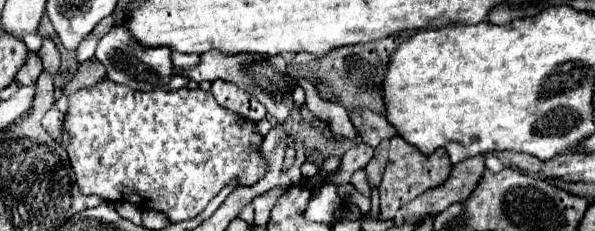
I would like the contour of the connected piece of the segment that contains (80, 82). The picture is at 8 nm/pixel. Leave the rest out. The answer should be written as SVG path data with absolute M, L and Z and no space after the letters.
M89 59L89 61L81 63L79 67L81 67L81 69L77 71L75 79L73 79L71 83L67 83L67 87L63 89L63 95L75 93L77 89L89 87L89 85L95 85L95 83L107 79L107 75L105 75L105 71L103 71L103 65L101 65L97 59Z

